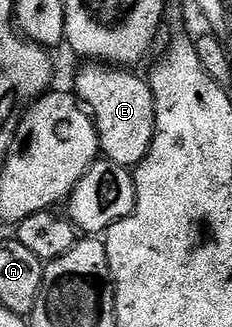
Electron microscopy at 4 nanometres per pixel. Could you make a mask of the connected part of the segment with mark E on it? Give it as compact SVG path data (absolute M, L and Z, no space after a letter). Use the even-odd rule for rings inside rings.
M89 61L77 75L75 94L91 112L101 142L100 154L115 165L136 169L147 157L155 133L155 105L153 90L133 69Z

